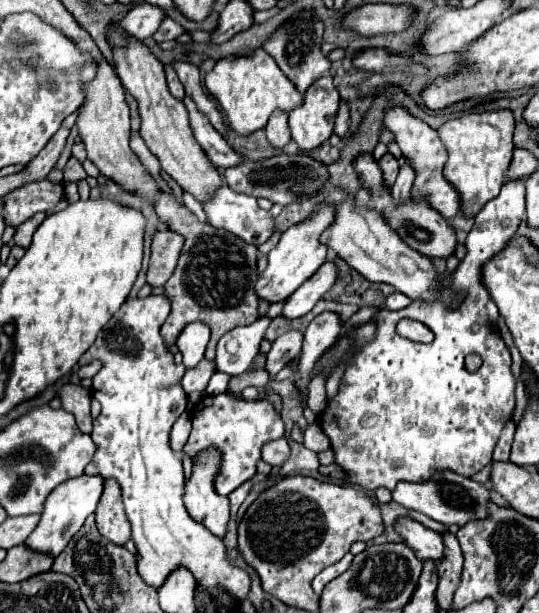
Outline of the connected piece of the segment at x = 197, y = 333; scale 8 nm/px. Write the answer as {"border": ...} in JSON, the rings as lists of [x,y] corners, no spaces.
{"border":[[[199,321],[189,323],[181,331],[181,337],[177,339],[177,347],[183,355],[185,369],[193,369],[201,363],[201,359],[205,359],[207,343],[209,343],[209,327],[201,325]]]}

